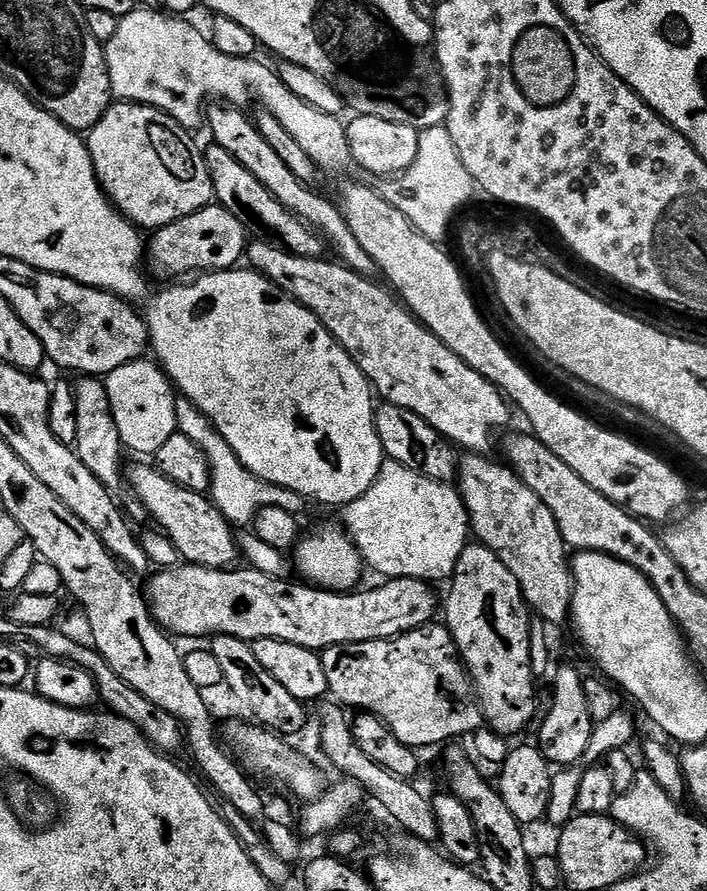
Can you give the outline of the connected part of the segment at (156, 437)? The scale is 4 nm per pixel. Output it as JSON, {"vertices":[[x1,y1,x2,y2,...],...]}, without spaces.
{"vertices":[[141,358,130,362,126,366,118,366,118,370,114,370,106,378,108,386,108,397,110,398,110,406,114,414,114,422,118,422,118,434,120,435,121,445,125,449,128,448,132,452,137,452,137,457,152,458,155,457,158,450,162,450,162,446,176,430,176,397,174,385,169,380,168,375,164,373,159,363,153,362,151,359]]}

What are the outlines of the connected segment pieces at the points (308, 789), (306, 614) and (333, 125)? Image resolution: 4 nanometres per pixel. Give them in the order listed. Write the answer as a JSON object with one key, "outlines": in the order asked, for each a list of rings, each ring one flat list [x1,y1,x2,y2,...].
{"outlines":[[[232,720,224,728,223,743,229,749,237,748,240,751,238,763,240,767,249,773,257,772,265,776,272,784,285,788,292,796,297,796,300,802,307,802,318,799,326,789,324,772,317,767,315,761,308,756,304,757,296,748,291,748,287,739,281,738,275,732,269,732,263,726,247,722,243,724,240,720]],[[181,563,174,568,157,571,147,581,146,599,148,609,152,612,157,624,165,632,176,636,233,636,239,640,261,640,274,638,282,642,294,642,294,646,302,646,313,650,323,650,339,644,357,644,358,642,374,642,375,640,391,640,403,632,412,632,424,624,433,623,436,612,436,592,431,583,414,578,391,578,380,582,377,588,368,588,365,592,330,592,317,588,307,582,292,584,291,579,279,580,267,576,251,566,228,568,207,568,197,564]],[[143,6,137,7,136,11,128,16,120,17,120,25,114,38,110,38,110,42,104,45,112,95,117,101,150,104,165,112,170,118,174,118,183,128,196,130,196,127,199,124,201,127,202,124,200,100,213,96,211,99,216,102,244,106,247,105,249,92,260,103,259,107,263,111,274,114,274,118,278,118,278,122,286,126,286,130,296,139,298,146,302,146,302,150,306,150,306,154,310,154,312,161,321,169,344,168,347,164,353,163,352,151,348,145,348,130,341,117,322,114,322,110,314,110,310,102,302,102,302,98,296,97,291,90,286,90,279,75,273,69,271,72,260,58,234,58,222,54,212,45,211,39,205,33,203,36,194,25,187,24,184,20,187,19]]]}

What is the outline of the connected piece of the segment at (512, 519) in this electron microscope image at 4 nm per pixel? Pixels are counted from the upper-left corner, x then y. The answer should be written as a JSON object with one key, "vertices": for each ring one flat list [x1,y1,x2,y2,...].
{"vertices":[[464,454,458,460,458,491,468,511,471,531,479,543,494,550,498,558,506,562,506,570,518,578,524,600,539,619,548,626,567,625,572,611,572,565,570,549,558,530,558,522,554,522,554,514,546,510,542,498,538,498,538,494,534,494,534,490,530,490,530,486,526,486,507,463,495,464,488,458,484,454]]}

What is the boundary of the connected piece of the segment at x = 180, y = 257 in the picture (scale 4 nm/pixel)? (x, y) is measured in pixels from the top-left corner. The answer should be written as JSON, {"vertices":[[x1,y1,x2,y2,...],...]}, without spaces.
{"vertices":[[213,202,207,208,198,210,181,220,175,220,166,225,165,228,157,228,151,233,150,239,146,244,146,260,160,276,176,276,172,278,184,278,187,272,191,274,207,274,209,272,222,272,231,270,241,263,246,256,246,225,230,210,221,208,219,204]]}

